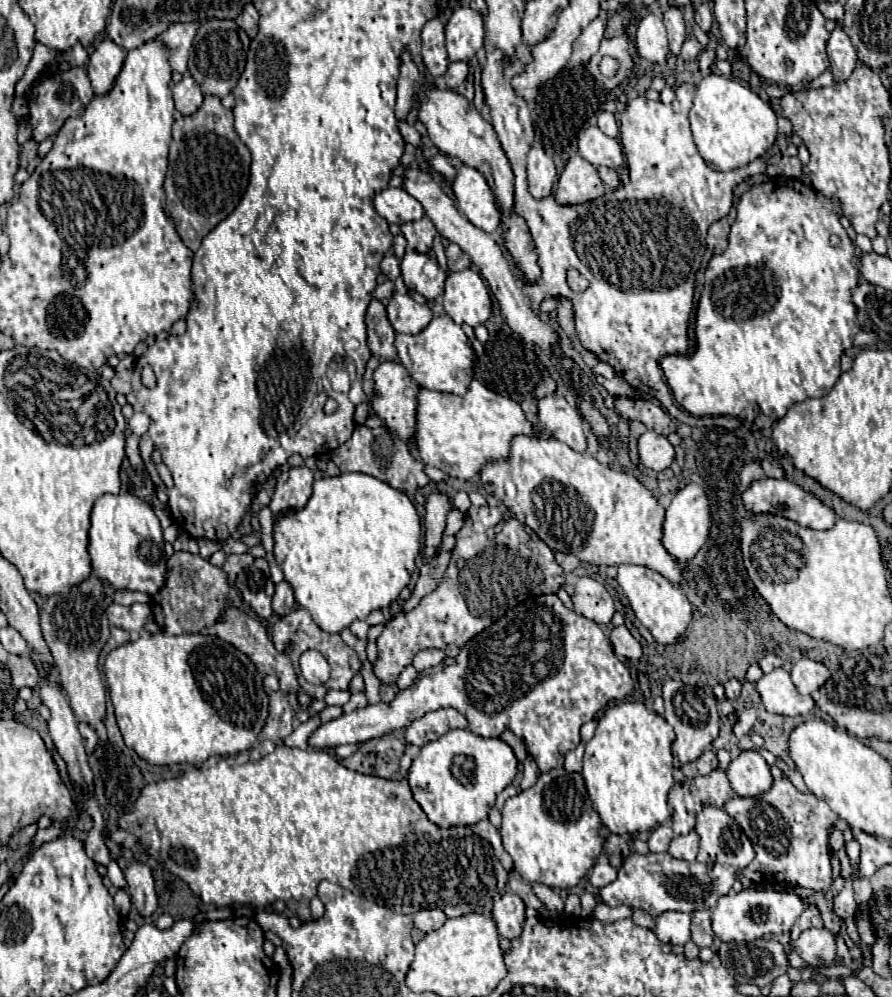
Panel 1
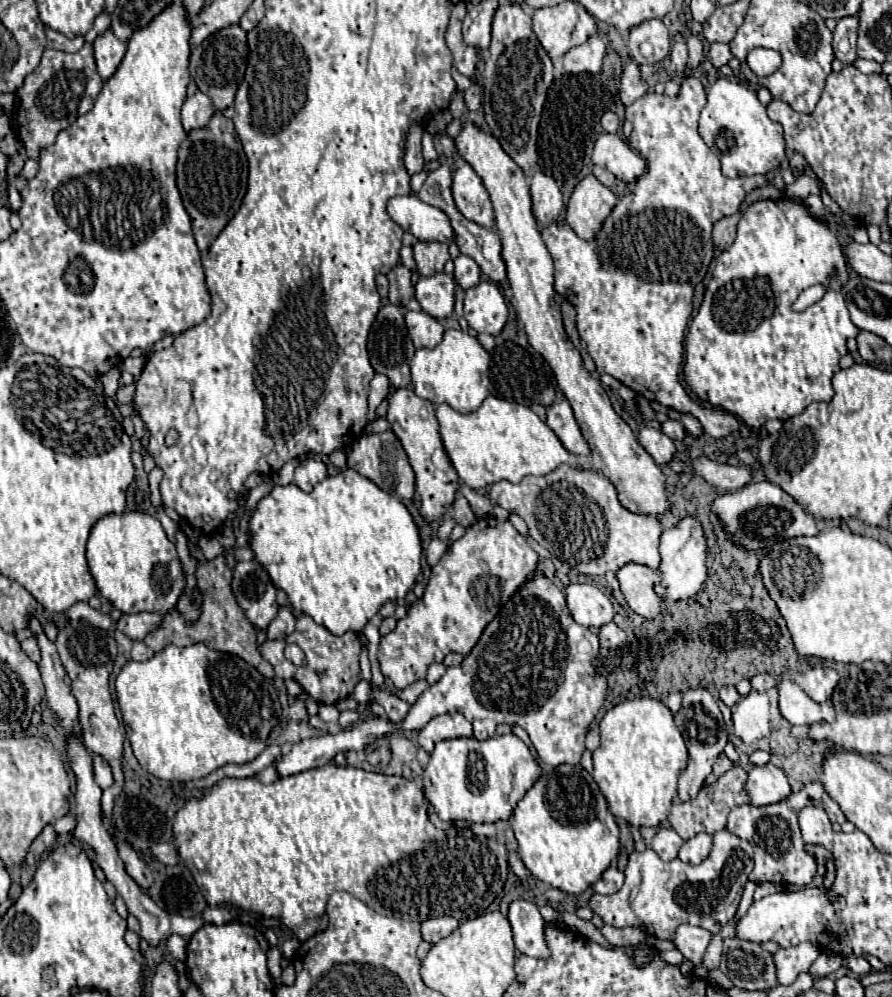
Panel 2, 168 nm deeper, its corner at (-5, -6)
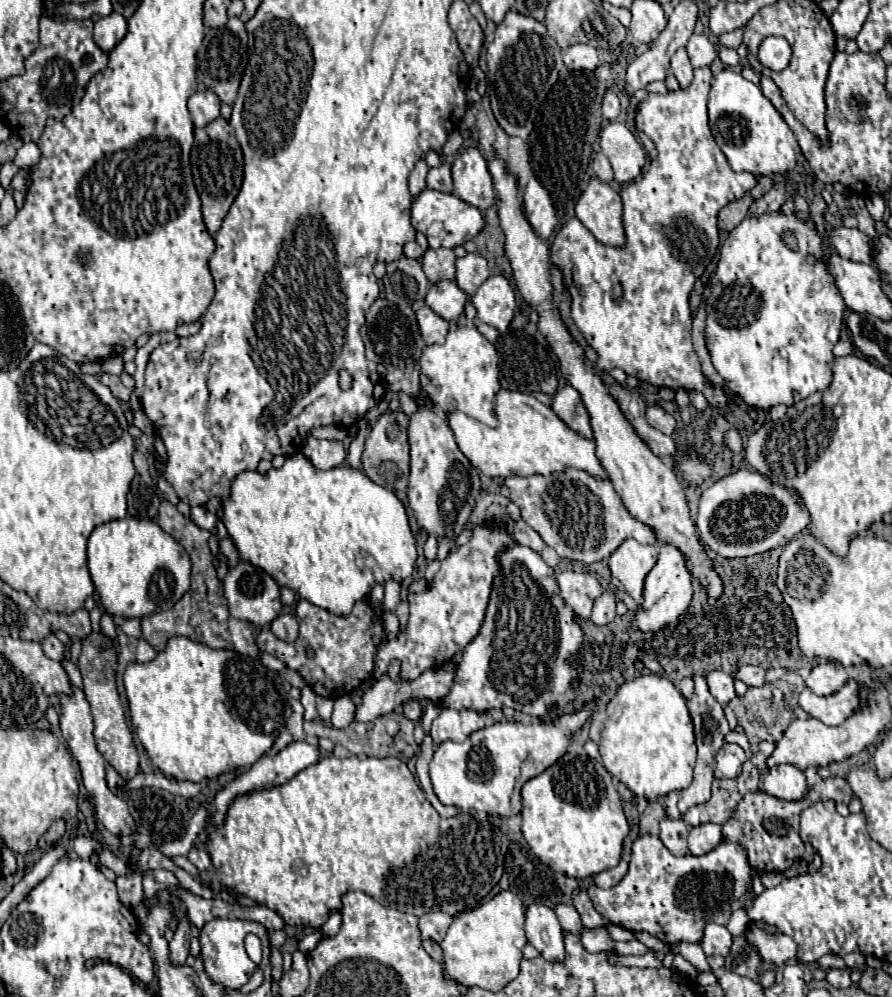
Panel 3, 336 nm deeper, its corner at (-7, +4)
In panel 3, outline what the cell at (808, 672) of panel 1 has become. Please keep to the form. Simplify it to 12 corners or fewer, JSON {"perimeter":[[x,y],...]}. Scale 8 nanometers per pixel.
{"perimeter":[[826,660],[812,668],[806,686],[830,696],[848,680],[840,662]]}

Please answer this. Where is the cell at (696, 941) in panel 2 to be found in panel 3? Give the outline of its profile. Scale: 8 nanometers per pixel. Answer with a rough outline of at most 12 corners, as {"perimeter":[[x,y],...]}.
{"perimeter":[[716,922],[706,924],[700,946],[706,956],[726,956],[732,934]]}

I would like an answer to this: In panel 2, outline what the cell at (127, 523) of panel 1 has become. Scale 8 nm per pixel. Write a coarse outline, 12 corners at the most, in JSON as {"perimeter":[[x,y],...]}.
{"perimeter":[[150,514],[98,520],[86,560],[122,614],[166,614],[186,586]]}

